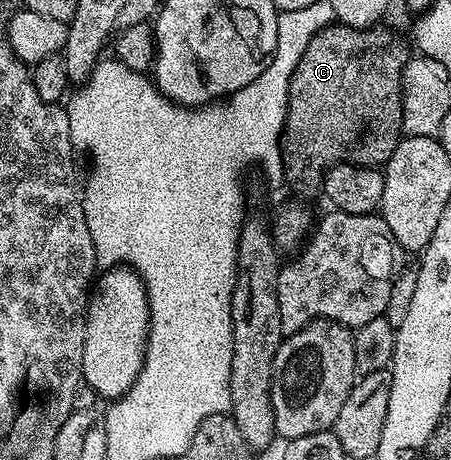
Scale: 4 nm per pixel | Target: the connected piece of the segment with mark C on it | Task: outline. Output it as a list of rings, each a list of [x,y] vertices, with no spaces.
[[[334,24],[332,26],[324,26],[318,34],[311,36],[311,44],[307,44],[307,49],[303,51],[303,56],[299,60],[299,64],[295,68],[295,72],[289,81],[289,99],[287,100],[287,114],[285,116],[285,128],[281,132],[281,159],[285,165],[284,181],[289,182],[289,186],[301,198],[313,198],[322,193],[321,181],[325,179],[325,172],[332,166],[337,166],[340,162],[346,162],[352,166],[362,168],[381,168],[391,156],[391,152],[395,152],[398,142],[401,141],[403,135],[401,133],[401,117],[403,116],[403,108],[401,107],[401,77],[403,76],[403,68],[408,64],[411,57],[409,51],[410,43],[400,38],[393,30],[384,30],[384,25],[378,24],[369,26],[365,30],[363,28],[351,28],[350,26],[342,26]]]

